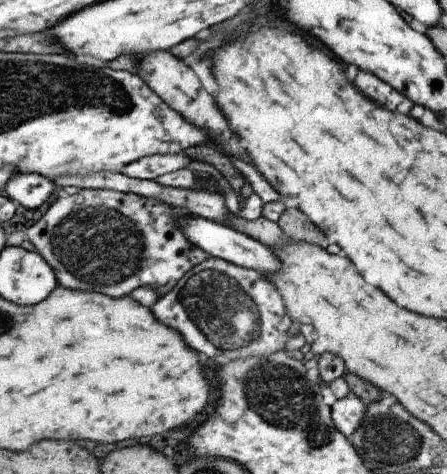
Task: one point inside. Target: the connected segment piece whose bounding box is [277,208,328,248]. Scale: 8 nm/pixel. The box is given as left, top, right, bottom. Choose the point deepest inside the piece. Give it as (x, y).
(296, 226)

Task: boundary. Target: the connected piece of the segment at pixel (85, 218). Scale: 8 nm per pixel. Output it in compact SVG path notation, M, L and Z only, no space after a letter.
M82 189L73 195L61 193L61 196L51 204L47 212L32 226L26 230L26 238L34 244L36 250L44 257L44 260L54 269L57 281L60 286L72 290L86 290L86 292L102 292L108 294L112 298L120 298L130 294L132 290L136 290L139 286L147 286L156 289L157 296L164 296L176 286L176 283L184 276L191 268L200 264L208 257L212 257L199 246L193 245L191 240L183 233L181 226L177 223L177 219L182 214L182 208L168 204L167 202L140 196L138 193L125 193L112 189Z

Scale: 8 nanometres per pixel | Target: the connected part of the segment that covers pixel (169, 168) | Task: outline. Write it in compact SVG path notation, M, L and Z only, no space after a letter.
M180 153L177 155L148 155L127 164L122 173L133 179L155 181L163 174L184 169L190 161L193 160Z

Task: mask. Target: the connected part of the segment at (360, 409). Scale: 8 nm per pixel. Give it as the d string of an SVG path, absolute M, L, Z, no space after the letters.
M352 391L338 399L331 407L332 422L345 437L349 437L358 428L364 416L366 405Z

